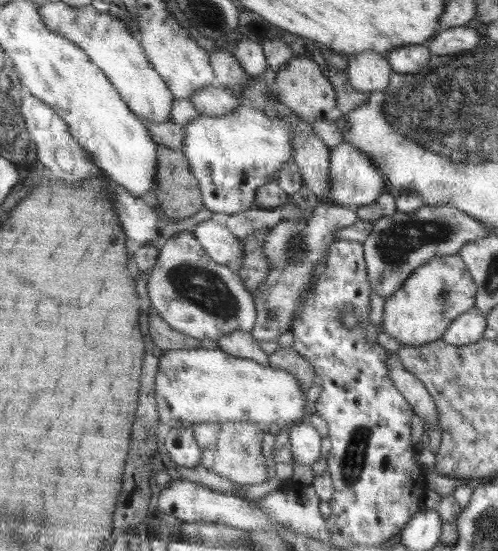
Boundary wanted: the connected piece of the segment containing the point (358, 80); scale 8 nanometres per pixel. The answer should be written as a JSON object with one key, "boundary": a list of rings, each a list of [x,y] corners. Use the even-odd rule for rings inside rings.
{"boundary":[[[366,51],[348,56],[345,72],[355,90],[371,93],[375,90],[385,90],[389,86],[394,69],[384,56]]]}

